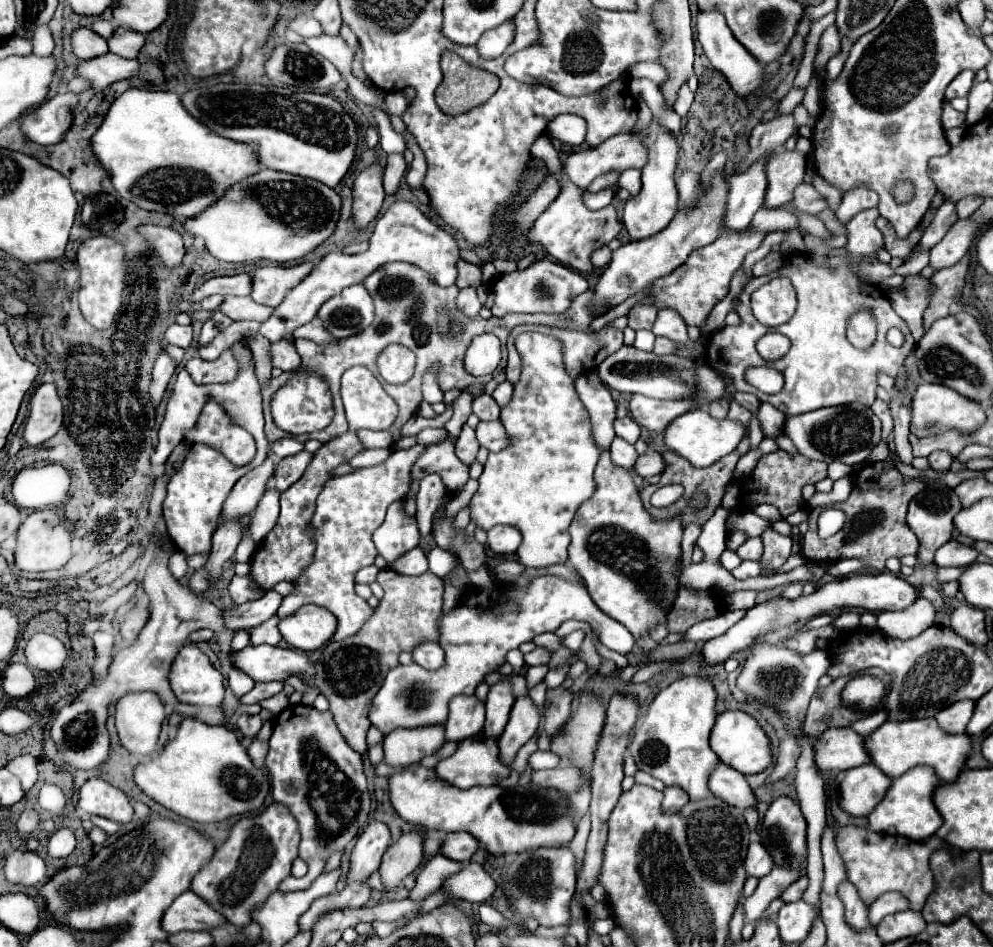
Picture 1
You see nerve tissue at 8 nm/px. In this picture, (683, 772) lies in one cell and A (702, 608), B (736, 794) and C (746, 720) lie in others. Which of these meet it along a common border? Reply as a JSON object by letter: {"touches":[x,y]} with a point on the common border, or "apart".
{"A":"apart","B":{"touches":[710,776]},"C":{"touches":[709,742]}}

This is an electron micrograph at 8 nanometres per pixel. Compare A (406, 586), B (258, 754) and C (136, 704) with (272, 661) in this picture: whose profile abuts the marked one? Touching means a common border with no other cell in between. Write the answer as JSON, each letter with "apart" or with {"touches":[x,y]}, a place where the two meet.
{"A":{"touches":[307,673]},"B":"apart","C":"apart"}

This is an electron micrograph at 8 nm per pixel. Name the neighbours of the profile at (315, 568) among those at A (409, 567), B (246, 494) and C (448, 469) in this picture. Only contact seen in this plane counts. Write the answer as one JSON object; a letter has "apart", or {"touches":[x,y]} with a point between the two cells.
{"A":"apart","B":"apart","C":{"touches":[414,463]}}

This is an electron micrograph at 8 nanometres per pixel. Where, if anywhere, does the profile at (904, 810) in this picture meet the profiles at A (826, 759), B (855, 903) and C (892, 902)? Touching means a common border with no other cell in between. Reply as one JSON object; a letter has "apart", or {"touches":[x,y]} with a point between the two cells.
{"A":"apart","B":"apart","C":"apart"}

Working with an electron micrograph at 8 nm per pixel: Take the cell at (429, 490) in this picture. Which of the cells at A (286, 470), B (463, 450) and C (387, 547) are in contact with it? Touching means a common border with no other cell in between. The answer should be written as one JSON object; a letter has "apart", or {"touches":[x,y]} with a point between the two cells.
{"A":"apart","B":"apart","C":{"touches":[417,526]}}

